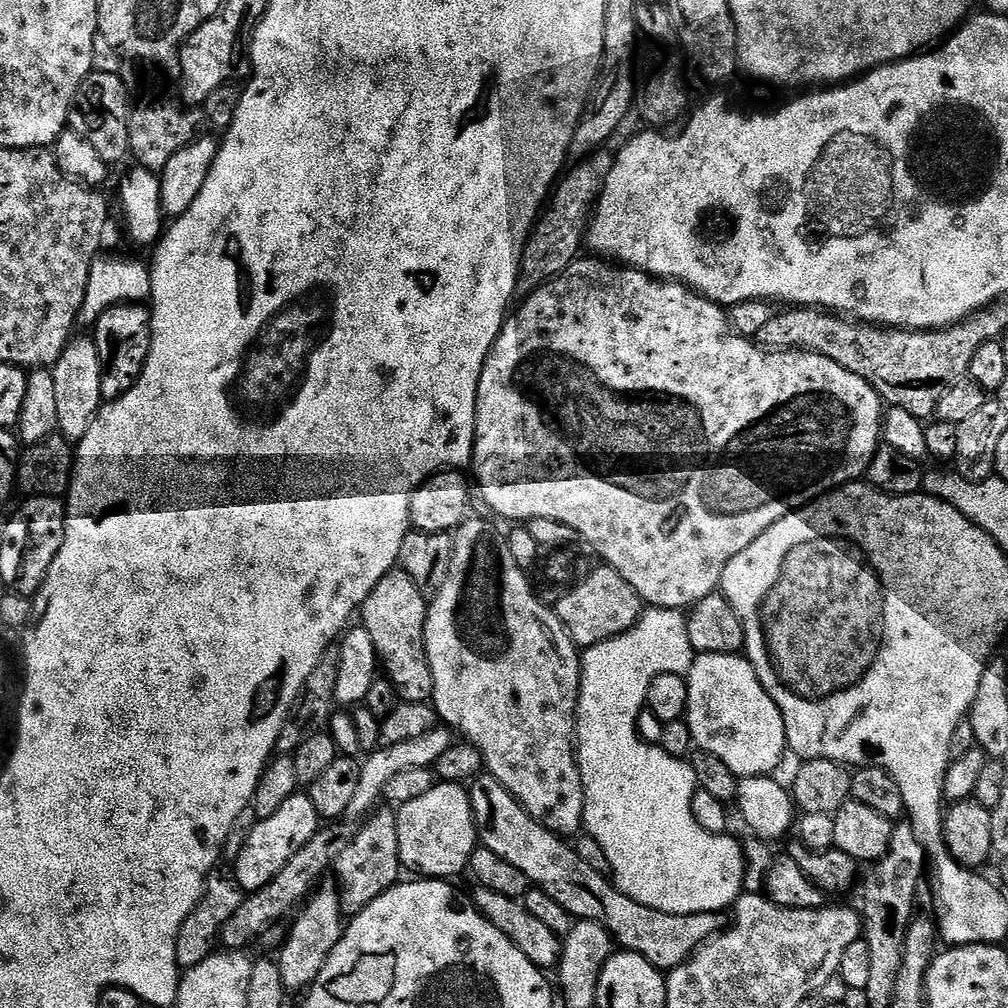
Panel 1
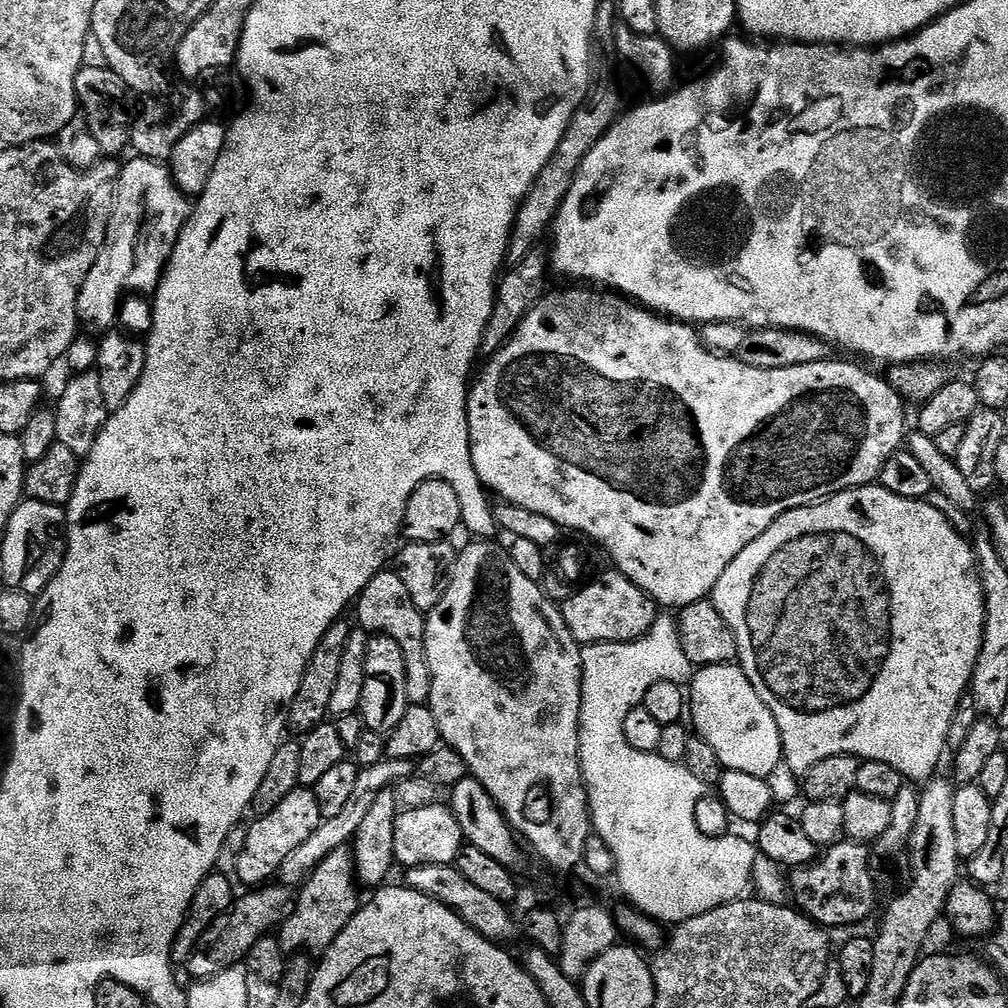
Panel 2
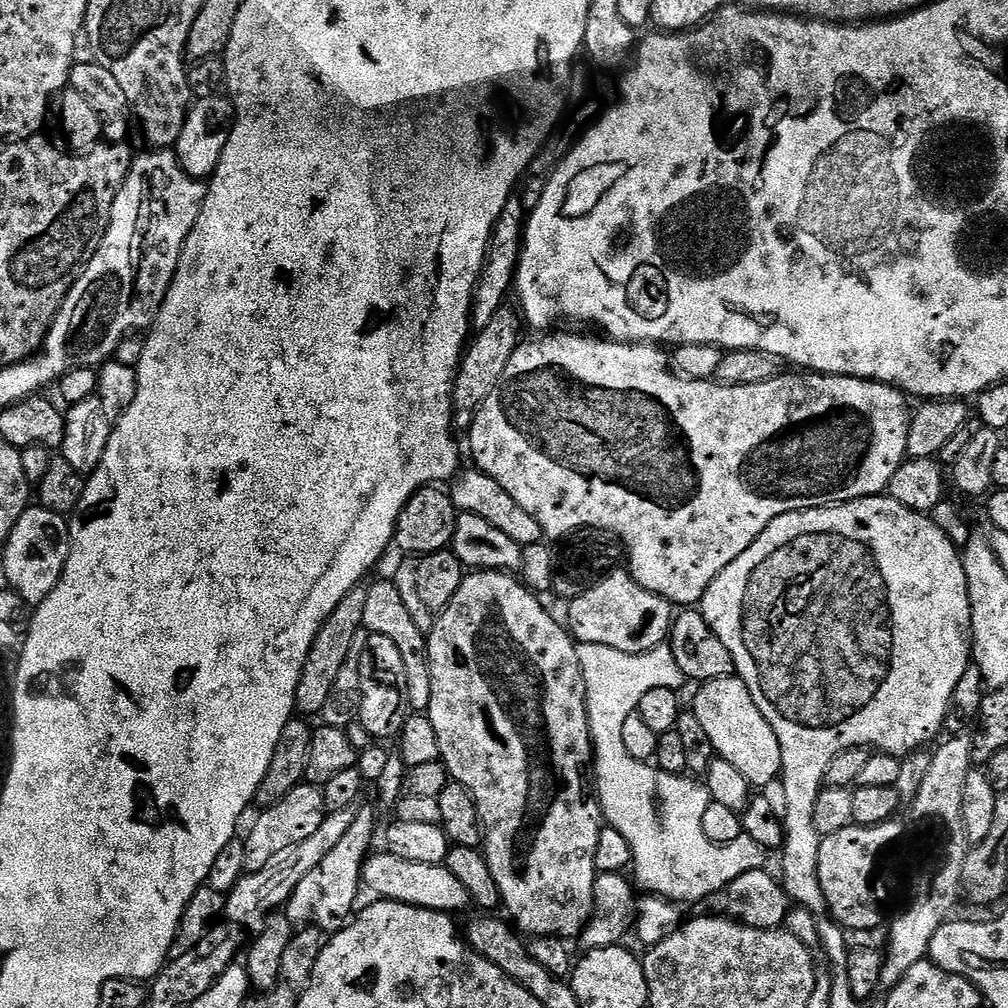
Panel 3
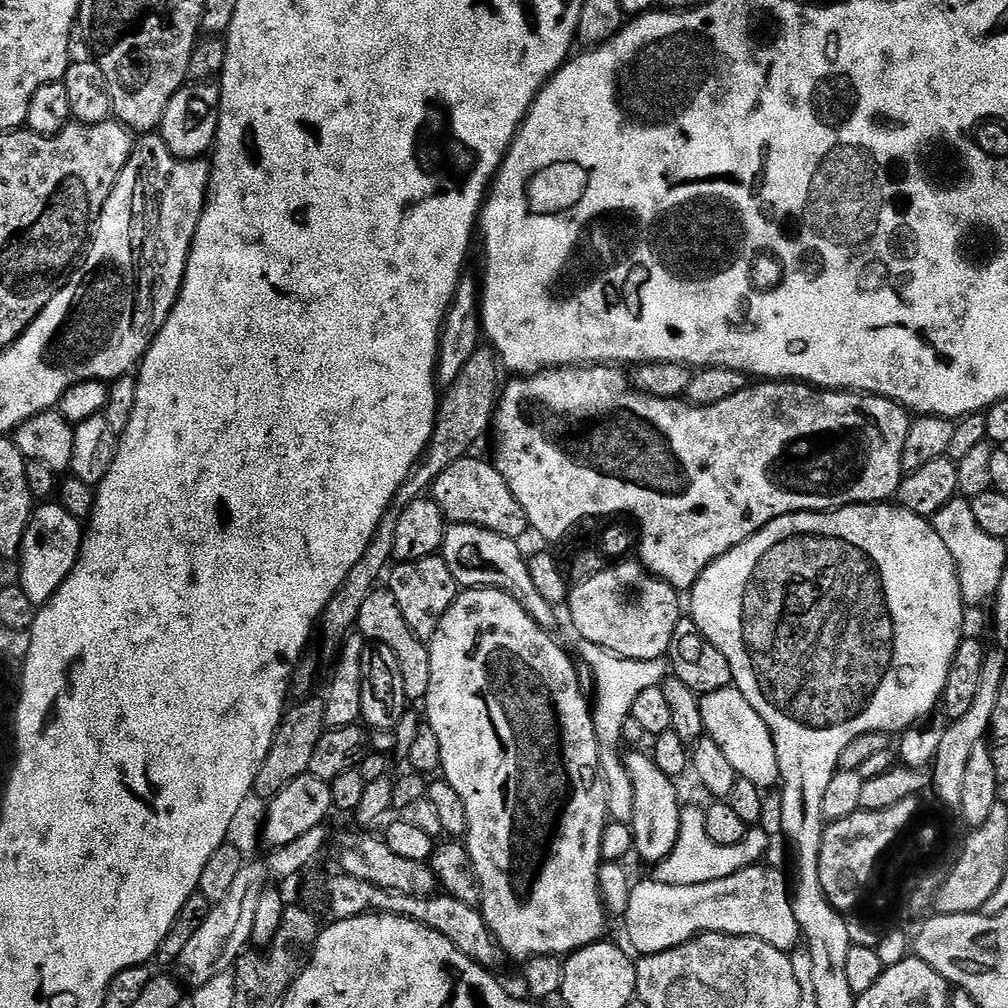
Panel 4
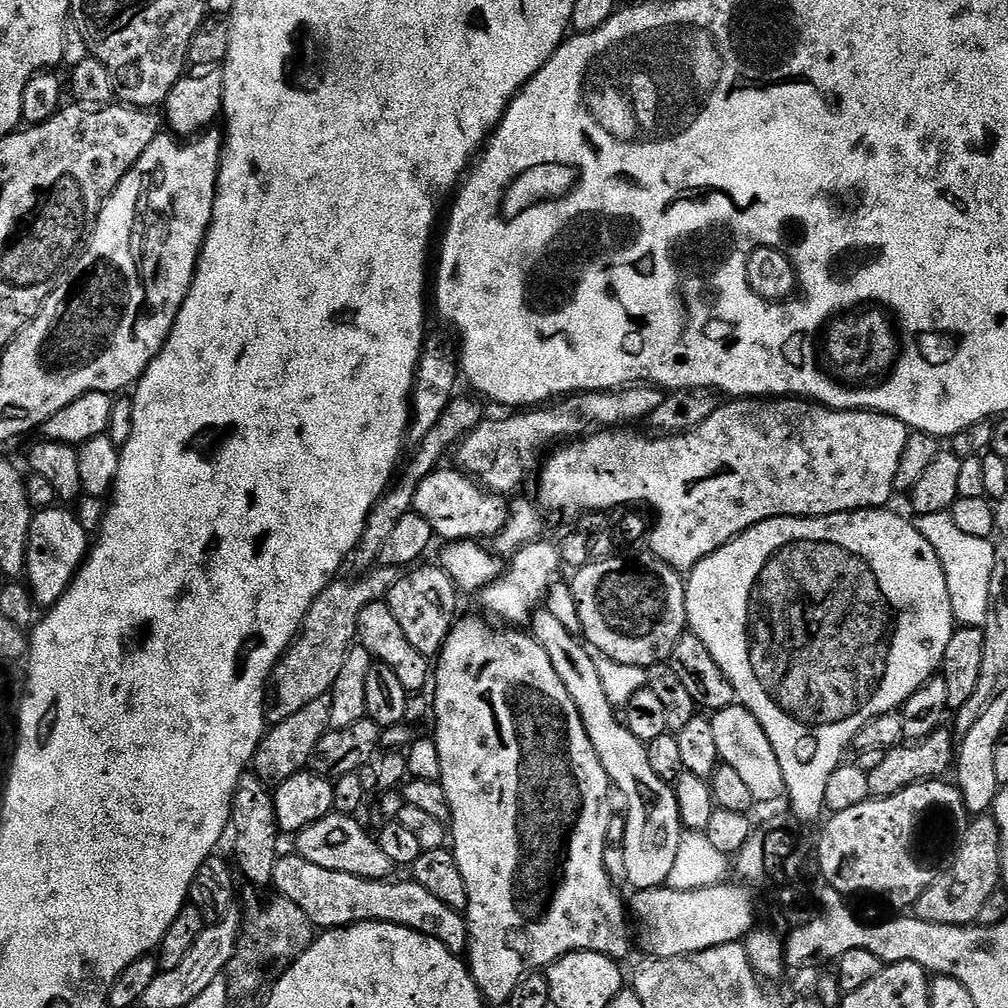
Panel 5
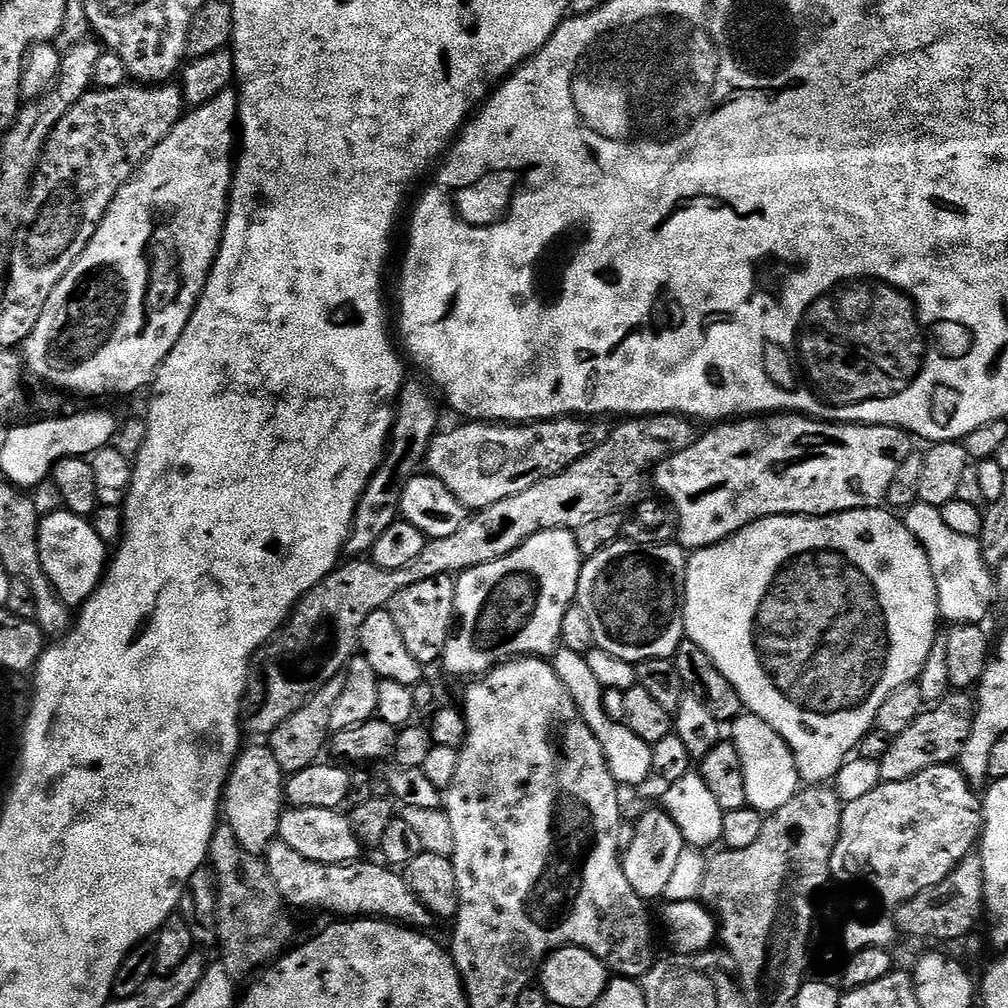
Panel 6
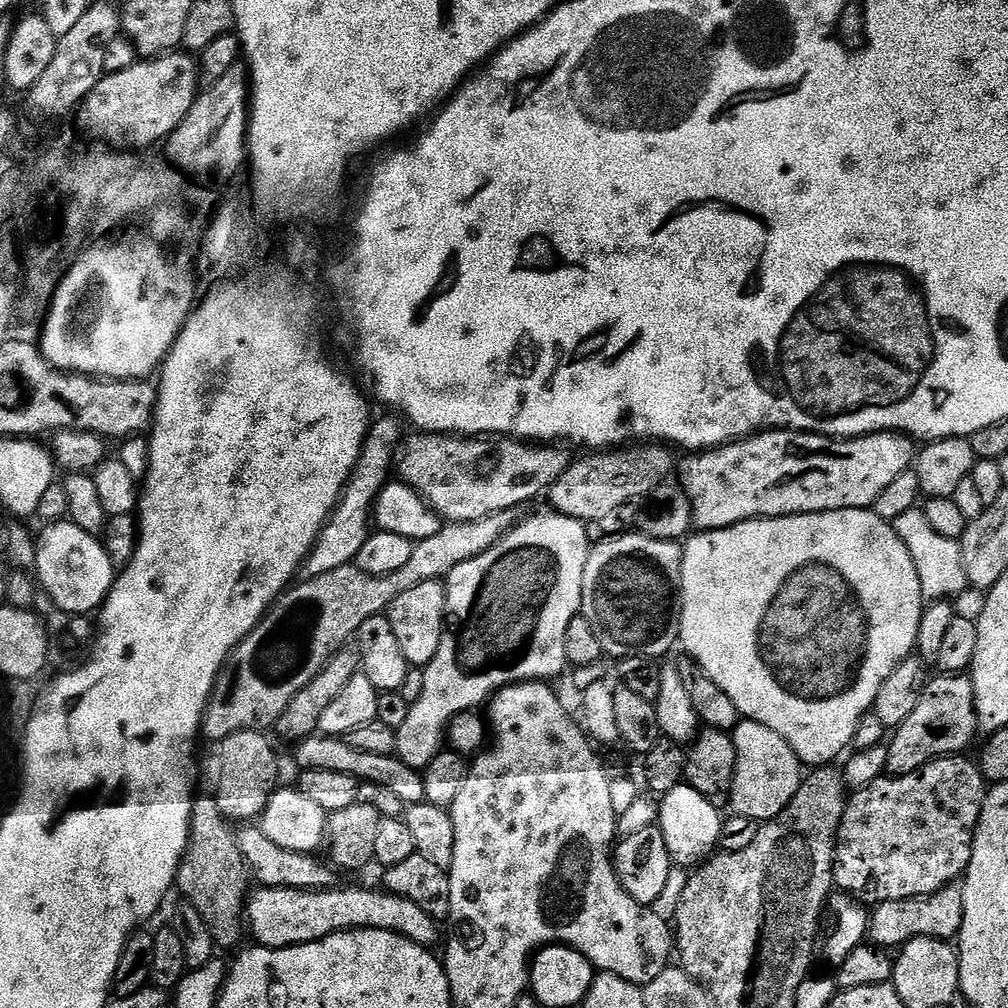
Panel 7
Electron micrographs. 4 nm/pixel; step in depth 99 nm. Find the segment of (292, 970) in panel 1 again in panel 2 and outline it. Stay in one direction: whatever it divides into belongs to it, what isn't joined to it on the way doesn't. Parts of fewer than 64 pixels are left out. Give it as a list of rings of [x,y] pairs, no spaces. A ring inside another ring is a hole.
[[[351,847],[338,848],[326,855],[303,883],[290,913],[278,929],[278,939],[285,954],[323,954],[346,930],[358,907],[356,901],[356,857]]]

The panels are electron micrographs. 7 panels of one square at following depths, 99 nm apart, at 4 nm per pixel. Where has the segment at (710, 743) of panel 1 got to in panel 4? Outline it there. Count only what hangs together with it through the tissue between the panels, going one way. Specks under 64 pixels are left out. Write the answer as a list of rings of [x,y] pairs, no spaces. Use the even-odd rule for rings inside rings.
[[[734,686],[703,693],[700,705],[707,739],[718,742],[730,766],[734,766],[737,777],[754,782],[754,786],[761,790],[777,787],[780,784],[778,754],[772,732],[762,714],[758,714],[758,710],[754,710],[754,706],[750,706],[750,702],[746,702],[746,698]]]

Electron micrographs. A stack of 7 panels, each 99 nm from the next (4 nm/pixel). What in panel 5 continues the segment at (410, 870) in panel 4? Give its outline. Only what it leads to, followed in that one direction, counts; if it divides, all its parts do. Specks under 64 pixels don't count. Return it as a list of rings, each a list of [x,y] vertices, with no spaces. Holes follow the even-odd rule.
[[[329,814],[318,822],[306,826],[295,837],[295,851],[306,862],[314,862],[314,866],[322,866],[326,870],[338,870],[342,874],[358,874],[358,878],[371,880],[387,880],[393,875],[394,865],[390,854],[382,850],[379,839],[372,836],[359,824],[356,816]]]

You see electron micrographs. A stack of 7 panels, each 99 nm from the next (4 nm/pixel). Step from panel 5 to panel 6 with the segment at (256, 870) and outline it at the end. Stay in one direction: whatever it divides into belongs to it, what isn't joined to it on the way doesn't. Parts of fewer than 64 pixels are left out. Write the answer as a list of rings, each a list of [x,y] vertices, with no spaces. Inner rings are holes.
[[[267,746],[245,747],[237,756],[224,784],[222,820],[234,838],[251,856],[263,857],[280,834],[280,816],[286,811],[284,785],[286,773],[274,762]]]

